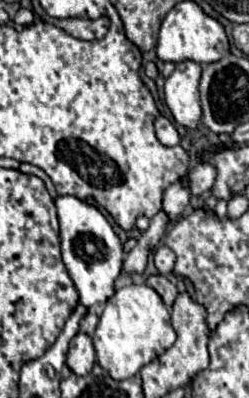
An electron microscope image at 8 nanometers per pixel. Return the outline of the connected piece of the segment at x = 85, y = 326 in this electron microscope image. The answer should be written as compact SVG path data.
M88 312L88 314L82 318L82 322L80 322L80 332L92 336L94 330L96 330L96 326L98 326L98 316L96 316L94 312Z

